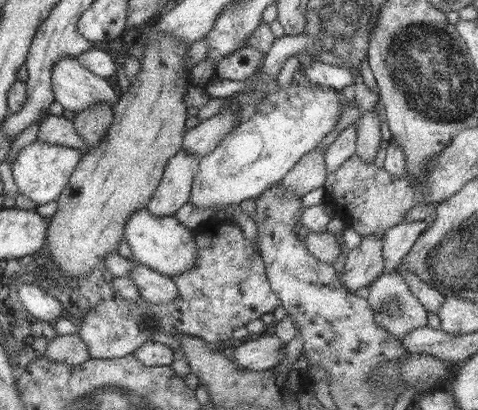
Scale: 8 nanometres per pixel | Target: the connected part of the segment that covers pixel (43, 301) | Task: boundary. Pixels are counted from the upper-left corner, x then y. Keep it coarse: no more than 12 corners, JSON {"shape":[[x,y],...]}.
{"shape":[[22,284],[24,307],[50,323],[66,314],[60,300],[35,284]]}

